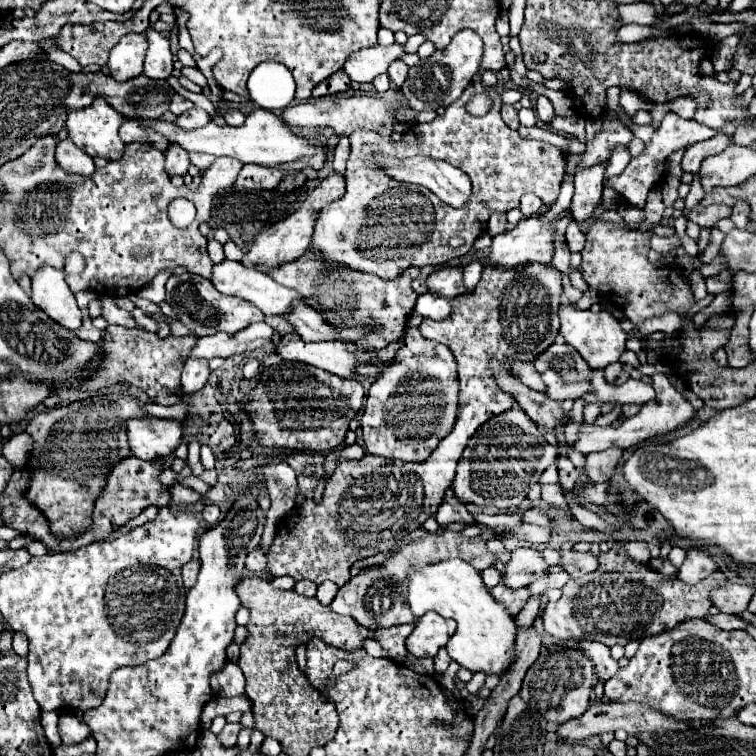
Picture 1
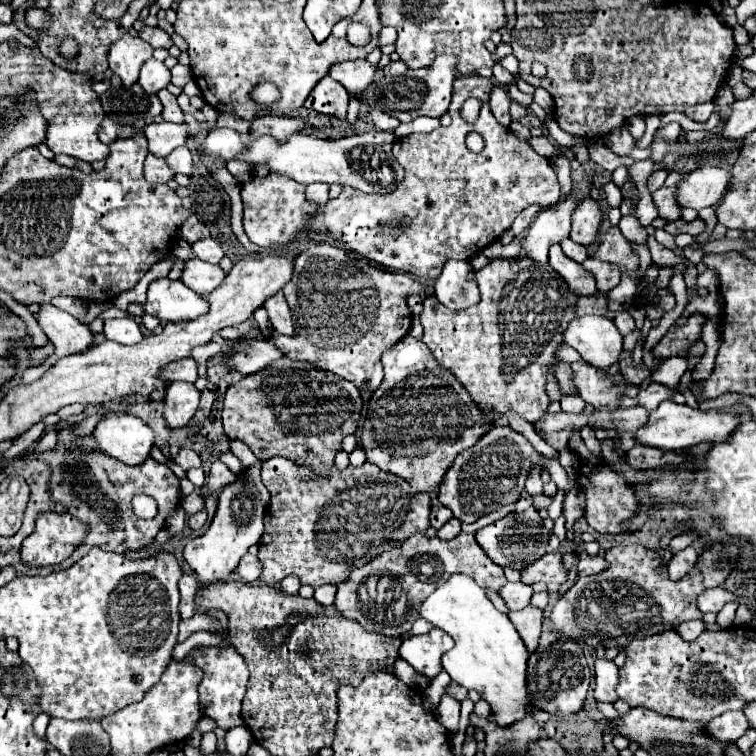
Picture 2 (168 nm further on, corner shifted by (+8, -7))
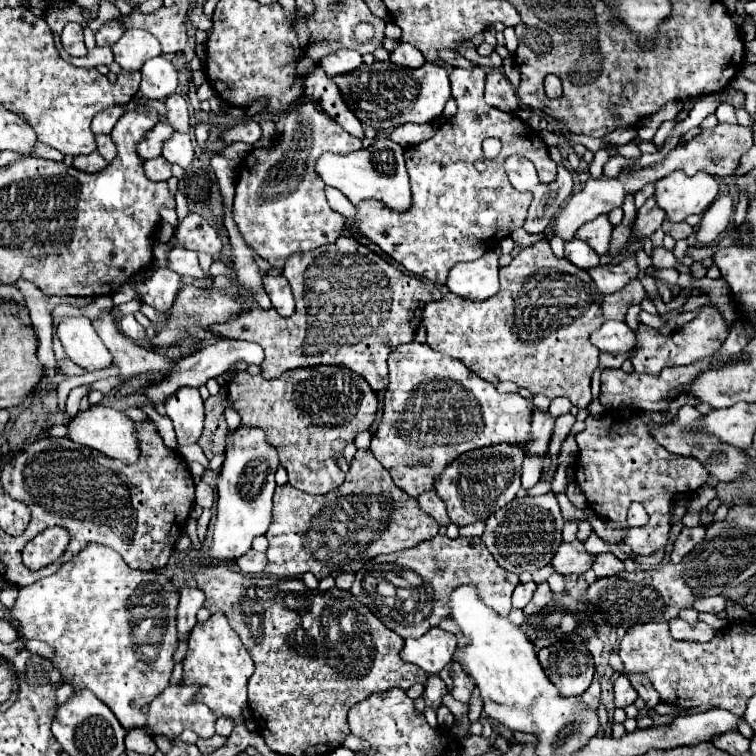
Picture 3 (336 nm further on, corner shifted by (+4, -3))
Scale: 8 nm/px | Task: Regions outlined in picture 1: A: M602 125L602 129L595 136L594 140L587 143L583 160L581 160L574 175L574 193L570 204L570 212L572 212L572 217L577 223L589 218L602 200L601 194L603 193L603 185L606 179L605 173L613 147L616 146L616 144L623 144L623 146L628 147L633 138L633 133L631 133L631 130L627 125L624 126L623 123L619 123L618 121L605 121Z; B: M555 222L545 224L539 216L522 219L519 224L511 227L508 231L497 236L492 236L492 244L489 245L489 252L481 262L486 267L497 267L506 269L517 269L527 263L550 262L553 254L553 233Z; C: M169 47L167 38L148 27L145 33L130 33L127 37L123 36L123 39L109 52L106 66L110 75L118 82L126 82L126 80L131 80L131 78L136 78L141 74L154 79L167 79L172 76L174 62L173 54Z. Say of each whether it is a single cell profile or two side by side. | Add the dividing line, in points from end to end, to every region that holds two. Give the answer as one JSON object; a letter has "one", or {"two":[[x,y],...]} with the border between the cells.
{"A":{"two":[[607,161],[598,161],[578,169]]},"B":"one","C":{"two":[[144,33],[147,47],[143,59],[143,73]]}}

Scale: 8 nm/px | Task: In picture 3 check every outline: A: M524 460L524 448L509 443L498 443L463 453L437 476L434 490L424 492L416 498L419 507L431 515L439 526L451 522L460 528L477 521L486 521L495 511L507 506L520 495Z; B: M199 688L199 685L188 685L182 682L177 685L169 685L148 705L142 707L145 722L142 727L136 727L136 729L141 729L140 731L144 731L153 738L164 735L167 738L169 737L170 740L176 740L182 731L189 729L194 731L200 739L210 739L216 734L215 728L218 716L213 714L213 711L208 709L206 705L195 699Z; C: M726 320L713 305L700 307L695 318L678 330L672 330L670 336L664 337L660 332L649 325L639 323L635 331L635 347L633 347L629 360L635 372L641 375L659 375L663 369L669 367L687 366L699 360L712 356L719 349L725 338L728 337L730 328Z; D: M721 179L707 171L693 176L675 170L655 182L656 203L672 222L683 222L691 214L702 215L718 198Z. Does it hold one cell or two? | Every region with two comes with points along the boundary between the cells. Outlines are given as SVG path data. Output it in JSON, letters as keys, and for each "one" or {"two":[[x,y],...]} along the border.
{"A":{"two":[[434,490],[445,505],[450,521]]},"B":"one","C":"one","D":"one"}

